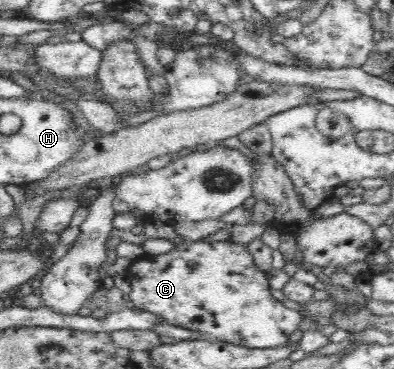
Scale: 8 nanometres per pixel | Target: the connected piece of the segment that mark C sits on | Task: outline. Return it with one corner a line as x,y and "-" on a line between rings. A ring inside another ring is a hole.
231,238
215,242
207,239
181,241
167,253
141,256
131,262
125,278
130,282
132,289
129,295
135,308
152,312
167,324
201,333
207,341
219,340
251,349
275,348
288,343
303,319
301,311
287,308
273,297
267,273
257,267
245,243
234,242

